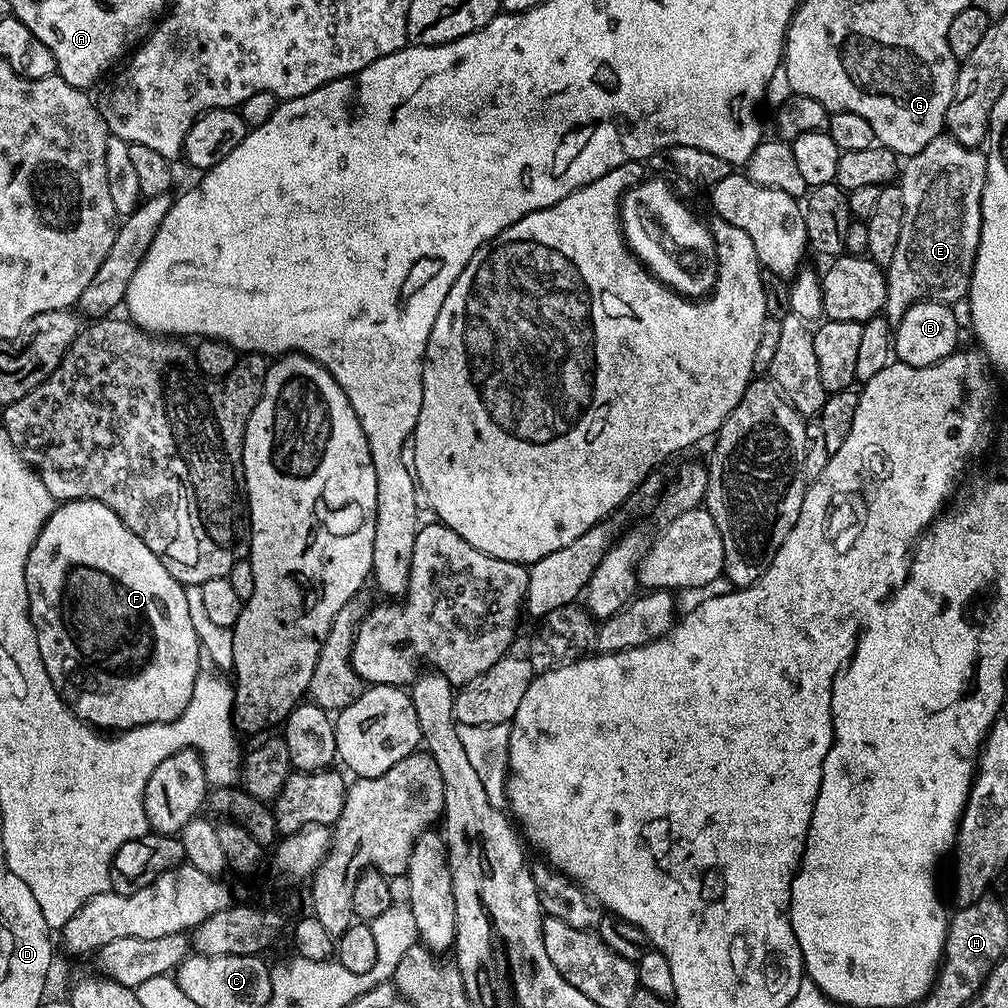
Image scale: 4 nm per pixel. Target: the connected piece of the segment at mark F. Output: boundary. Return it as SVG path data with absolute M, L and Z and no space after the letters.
M70 500L61 503L50 514L50 518L42 526L34 546L30 550L30 558L26 558L26 594L28 595L28 613L32 619L34 630L38 634L38 650L42 654L42 662L46 666L46 674L50 674L52 684L60 693L61 700L72 709L72 713L86 724L100 730L127 730L143 724L165 724L182 714L190 702L194 692L194 682L201 675L200 636L196 633L194 614L186 602L185 585L179 584L166 570L164 561L155 556L142 542L138 534L134 534L110 510L110 506L101 500Z

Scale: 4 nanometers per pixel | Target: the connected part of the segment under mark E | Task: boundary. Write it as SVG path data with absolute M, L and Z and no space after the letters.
M947 134L936 136L929 144L922 146L922 150L918 154L907 157L903 161L902 171L898 176L898 187L902 190L902 206L904 207L902 235L898 238L898 250L894 250L894 258L886 265L888 285L886 286L883 315L888 317L889 324L895 326L902 318L902 314L906 314L906 310L910 310L910 306L914 306L920 300L938 300L952 306L955 305L955 300L963 301L967 297L970 278L974 270L974 258L978 254L978 238L982 234L982 186L986 186L987 161L987 155L980 148L962 146L954 137Z

